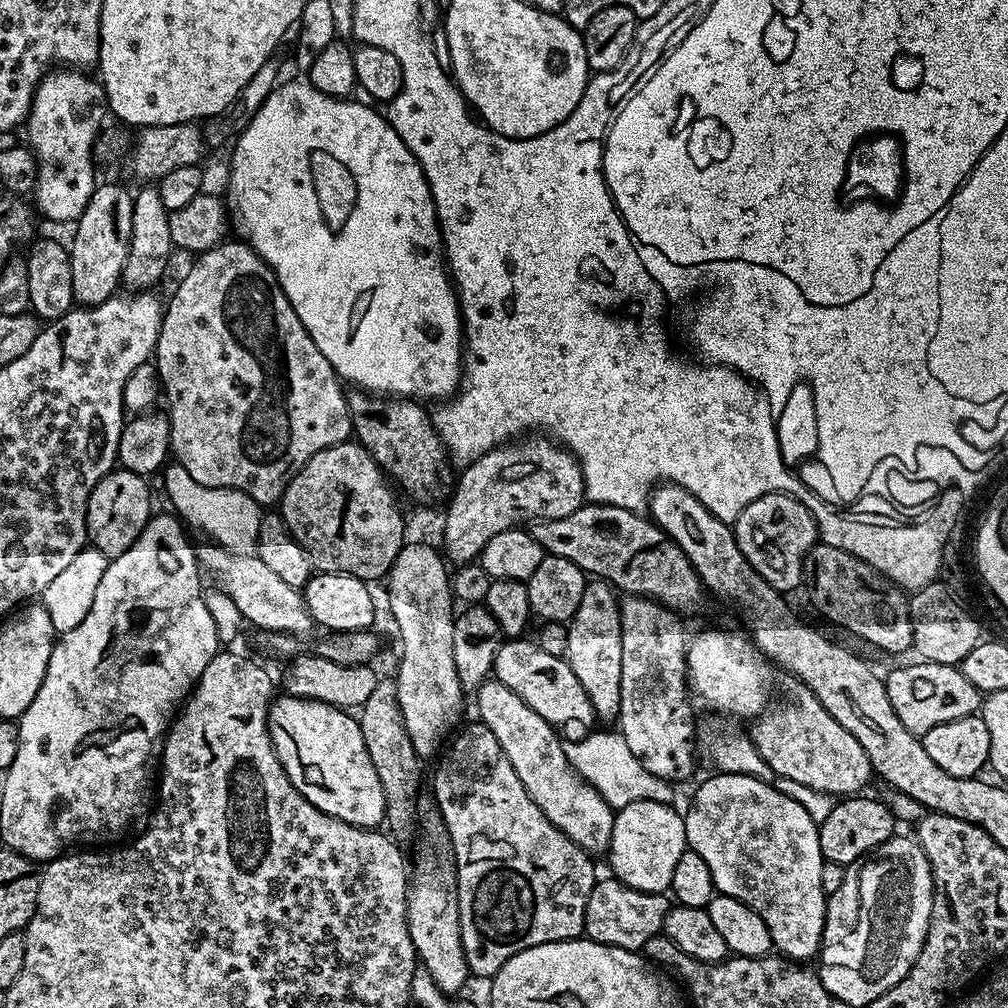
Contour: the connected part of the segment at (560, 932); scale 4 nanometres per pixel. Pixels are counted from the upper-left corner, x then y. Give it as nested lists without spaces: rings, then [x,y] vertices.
[[[479,722],[466,724],[451,737],[450,743],[447,745],[448,753],[444,752],[439,757],[441,760],[440,765],[436,768],[436,777],[432,780],[432,792],[436,795],[436,804],[440,807],[441,818],[444,819],[442,828],[448,834],[448,844],[456,865],[456,897],[460,911],[460,933],[462,934],[462,950],[466,954],[468,970],[473,977],[491,978],[498,970],[502,970],[506,961],[514,958],[514,954],[518,954],[522,950],[530,950],[530,946],[542,946],[546,942],[577,939],[584,931],[586,902],[590,890],[596,885],[598,873],[592,869],[592,864],[588,861],[591,860],[589,853],[583,852],[578,845],[570,842],[570,838],[566,838],[566,834],[562,834],[562,830],[554,827],[550,818],[546,818],[546,814],[542,814],[542,810],[538,810],[538,806],[532,801],[530,794],[526,794],[526,786],[522,786],[522,782],[518,782],[518,774],[514,774],[514,766],[510,766],[510,758],[506,758],[506,754],[502,754],[502,746],[498,746],[498,738],[494,738],[494,734],[490,734],[490,730],[485,724]]]

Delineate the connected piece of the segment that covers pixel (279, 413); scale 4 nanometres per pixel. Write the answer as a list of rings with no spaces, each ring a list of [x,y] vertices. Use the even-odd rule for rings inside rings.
[[[221,242],[210,250],[200,252],[193,259],[197,260],[189,266],[188,273],[181,278],[172,301],[169,299],[164,309],[164,321],[156,343],[154,363],[156,372],[160,375],[163,395],[165,397],[168,395],[166,415],[172,443],[170,452],[175,463],[180,464],[186,470],[186,474],[194,478],[194,482],[206,486],[209,490],[230,488],[234,492],[245,492],[251,500],[261,506],[272,506],[283,496],[284,488],[294,478],[294,474],[298,474],[298,470],[302,470],[302,466],[306,466],[306,462],[310,462],[310,458],[314,458],[318,450],[326,450],[335,444],[345,443],[353,435],[352,419],[348,413],[345,389],[340,389],[342,387],[340,377],[330,366],[330,362],[326,362],[326,354],[322,354],[322,350],[314,346],[314,338],[310,338],[298,314],[294,314],[294,306],[290,306],[274,270],[249,244],[228,243]]]

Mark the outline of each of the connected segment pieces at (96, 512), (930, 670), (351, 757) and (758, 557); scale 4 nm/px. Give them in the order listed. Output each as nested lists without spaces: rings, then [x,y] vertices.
[[[113,470],[94,486],[88,499],[88,538],[91,547],[99,550],[103,556],[111,558],[126,554],[126,550],[134,546],[138,534],[142,534],[148,525],[154,512],[148,483],[145,477],[133,472]]]
[[[915,662],[905,668],[896,668],[886,676],[890,706],[898,714],[898,722],[916,736],[923,738],[934,726],[942,726],[951,720],[979,713],[982,708],[982,694],[974,682],[966,679],[955,664],[929,664]]]
[[[280,694],[268,706],[268,733],[290,782],[314,807],[359,828],[372,830],[385,823],[386,794],[378,770],[370,762],[370,750],[366,750],[359,719],[351,711],[323,701]]]
[[[771,492],[762,498],[754,498],[754,502],[747,504],[738,514],[734,522],[734,531],[738,550],[746,554],[746,562],[750,562],[750,566],[754,566],[754,570],[758,570],[758,574],[762,574],[766,582],[770,582],[770,586],[785,594],[791,594],[796,587],[801,587],[804,578],[804,555],[818,543],[816,520],[810,514],[810,510],[802,506],[802,502],[784,492]]]

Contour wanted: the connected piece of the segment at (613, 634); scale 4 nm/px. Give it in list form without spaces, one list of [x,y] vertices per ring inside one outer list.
[[[603,578],[593,579],[584,585],[582,602],[578,602],[578,610],[572,615],[568,624],[566,659],[570,670],[574,670],[578,682],[582,682],[582,690],[586,690],[586,698],[590,698],[590,706],[594,706],[597,721],[615,721],[620,715],[622,702],[620,600],[617,589]]]

